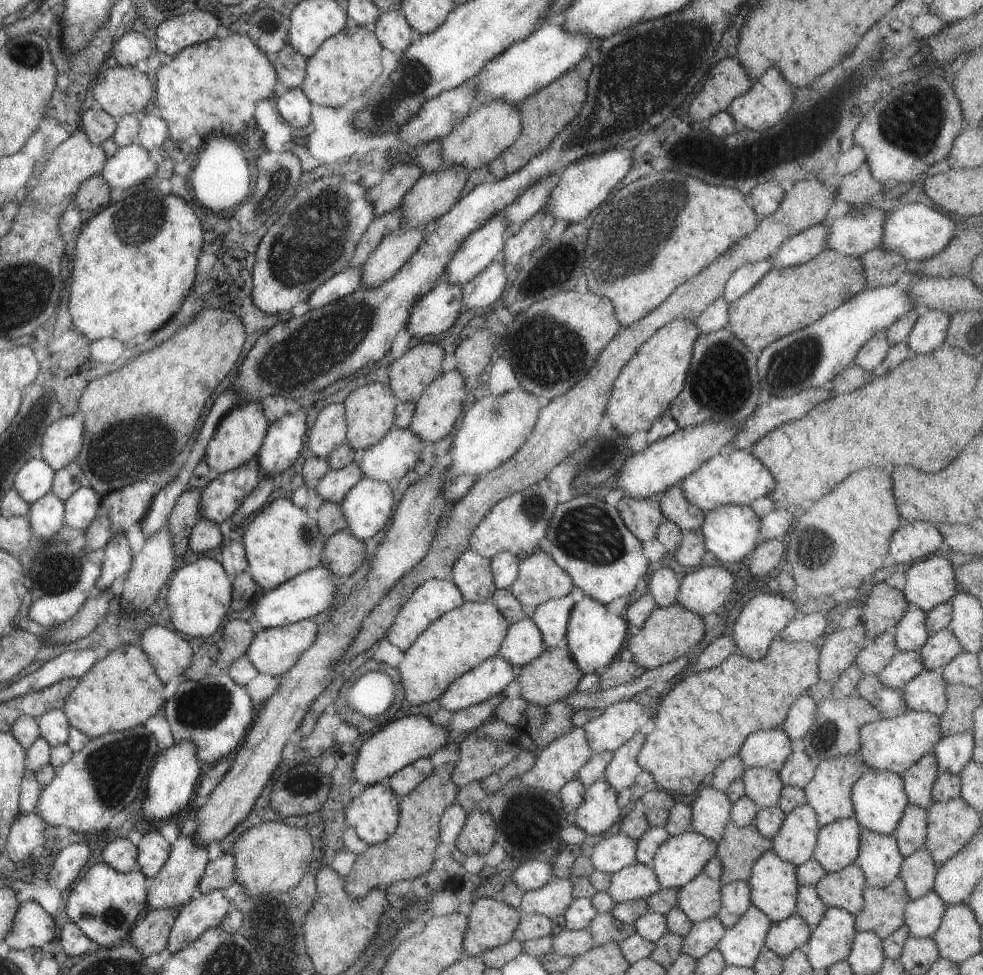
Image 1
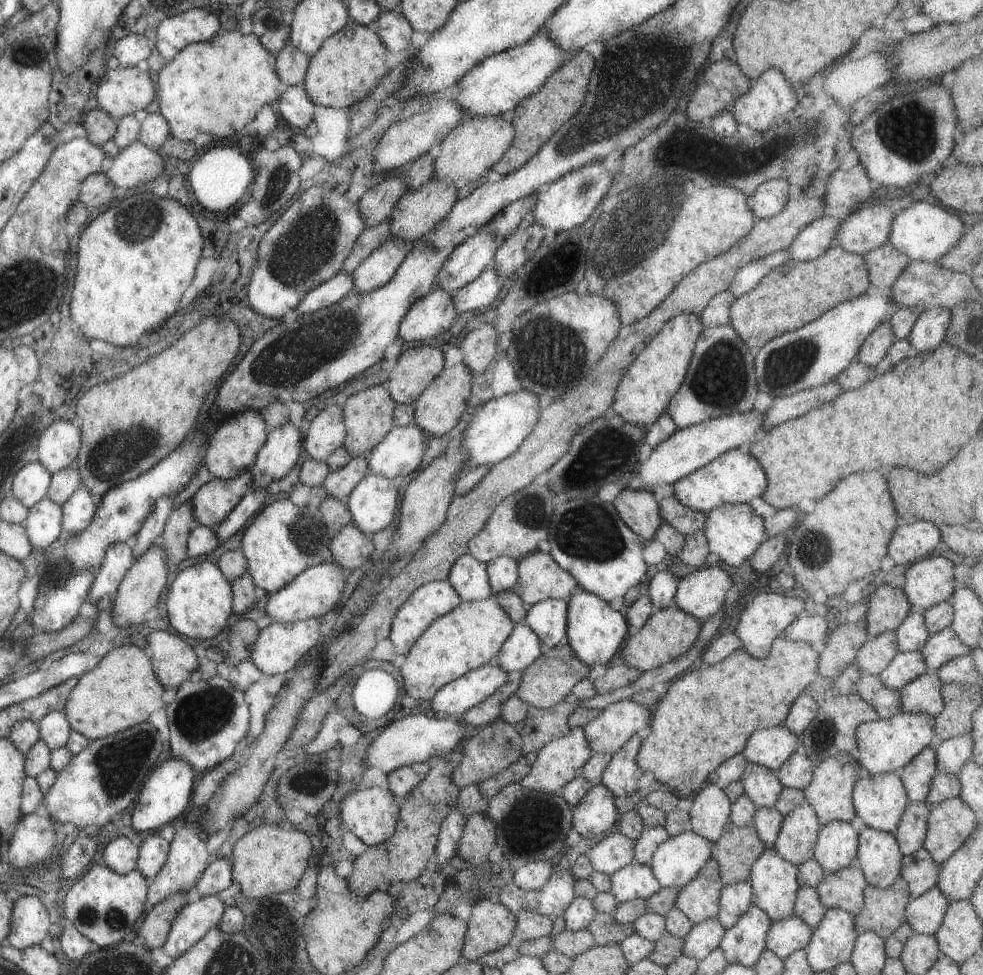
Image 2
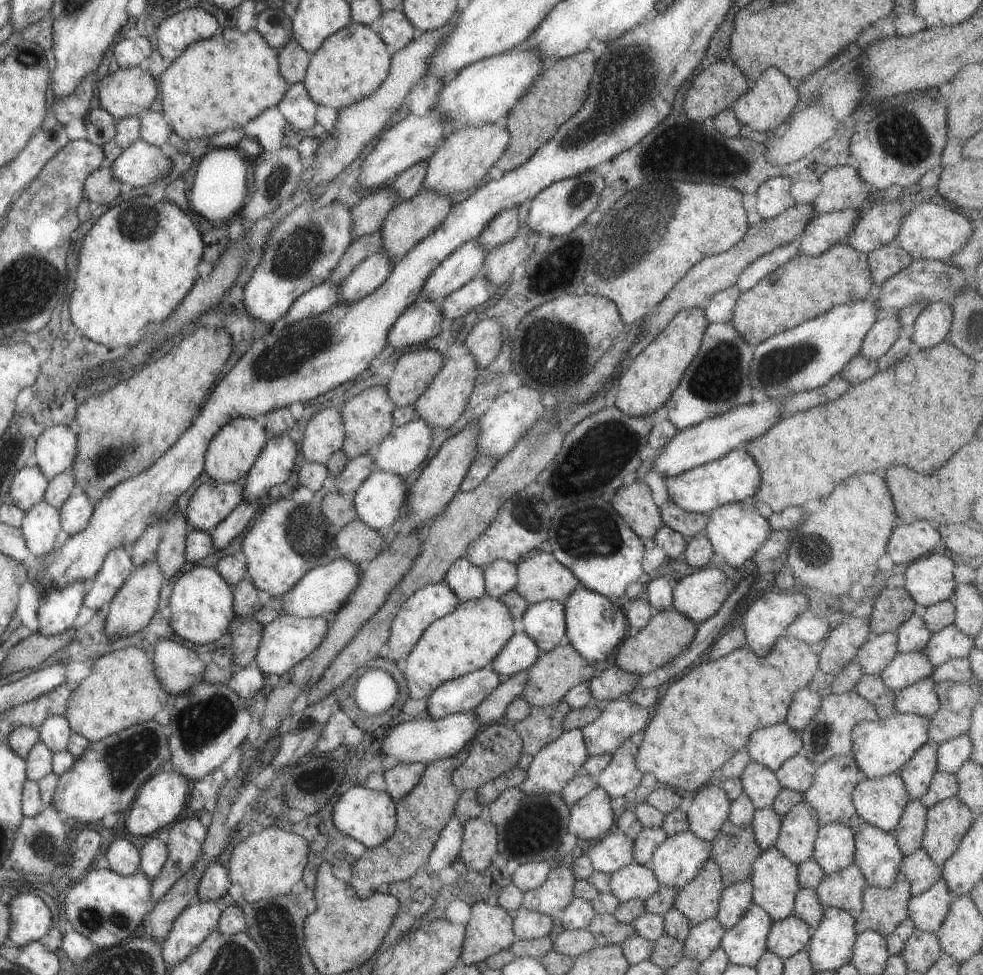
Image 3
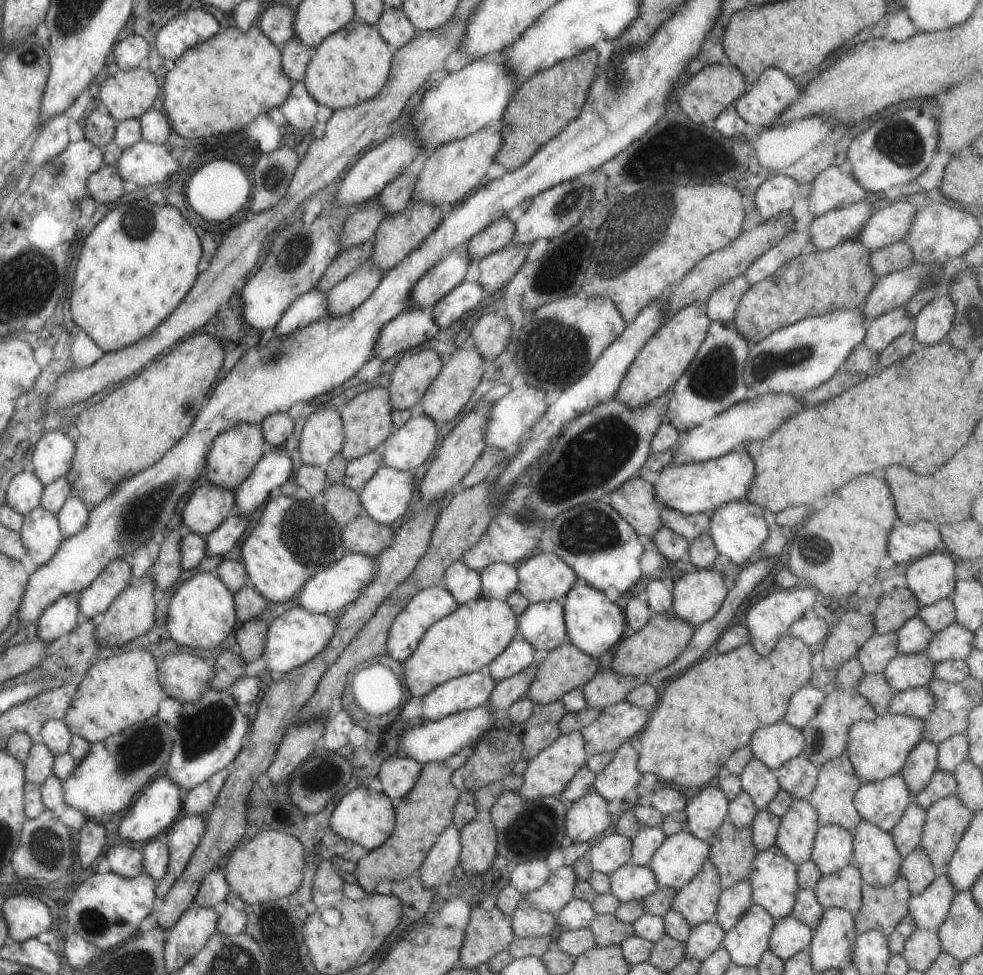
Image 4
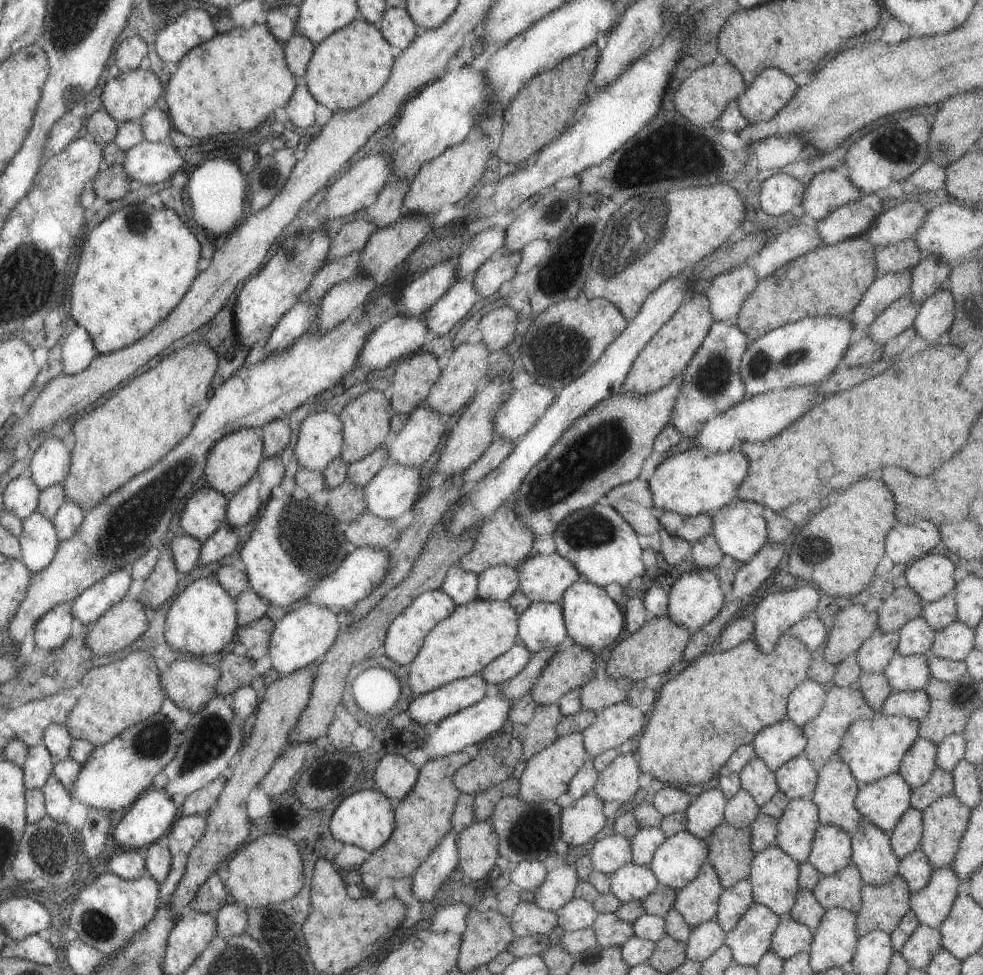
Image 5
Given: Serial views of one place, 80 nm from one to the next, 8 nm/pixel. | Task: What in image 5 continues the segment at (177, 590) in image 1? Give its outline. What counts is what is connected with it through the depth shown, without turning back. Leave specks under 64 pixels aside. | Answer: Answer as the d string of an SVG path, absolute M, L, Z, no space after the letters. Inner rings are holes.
M223 565L217 569L214 577L217 583L211 584L206 578L199 578L169 600L163 636L172 651L199 658L204 654L219 652L233 638L237 630L234 598L248 588L246 574L233 569L231 565Z

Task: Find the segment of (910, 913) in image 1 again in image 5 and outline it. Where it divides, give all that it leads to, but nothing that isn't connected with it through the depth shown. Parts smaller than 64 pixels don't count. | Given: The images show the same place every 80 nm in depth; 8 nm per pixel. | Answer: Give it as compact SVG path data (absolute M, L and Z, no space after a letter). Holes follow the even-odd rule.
M951 867L932 869L927 884L909 895L910 911L916 916L919 925L937 929L961 890L963 886L960 878Z

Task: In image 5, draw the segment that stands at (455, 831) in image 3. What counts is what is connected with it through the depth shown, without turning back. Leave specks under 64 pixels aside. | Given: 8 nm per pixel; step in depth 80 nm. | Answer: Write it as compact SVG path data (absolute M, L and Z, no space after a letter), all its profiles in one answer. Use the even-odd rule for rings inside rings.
M449 831L412 874L411 892L419 902L430 902L451 871L457 868L458 834Z

